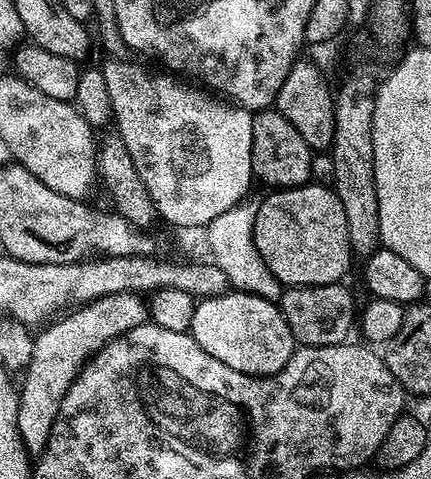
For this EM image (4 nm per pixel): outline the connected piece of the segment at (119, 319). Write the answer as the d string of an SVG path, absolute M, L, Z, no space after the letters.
M124 291L80 304L41 329L46 331L36 332L30 363L23 370L25 380L19 383L17 393L19 433L30 456L36 457L43 453L47 437L55 425L55 417L59 417L63 397L67 389L71 389L71 385L77 380L77 374L84 369L85 364L113 339L143 325L148 319L146 300L138 292Z

